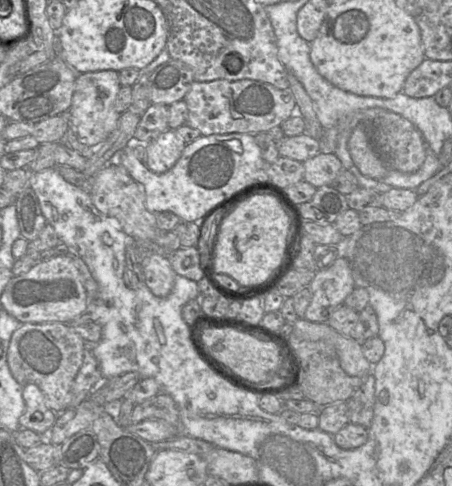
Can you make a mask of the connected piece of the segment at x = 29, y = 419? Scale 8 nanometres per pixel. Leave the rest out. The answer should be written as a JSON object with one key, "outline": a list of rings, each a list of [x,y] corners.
{"outline":[[[35,384],[23,386],[25,411],[19,418],[21,429],[28,429],[46,437],[54,425],[57,415],[47,407],[44,394]]]}

